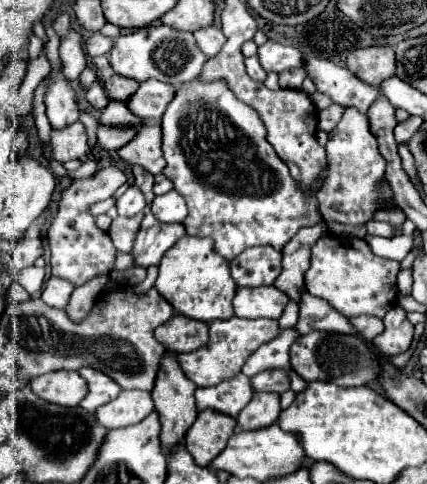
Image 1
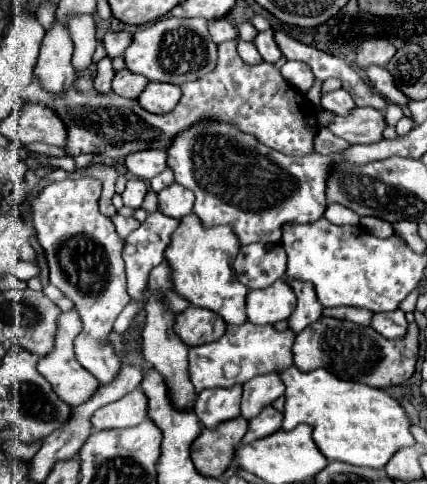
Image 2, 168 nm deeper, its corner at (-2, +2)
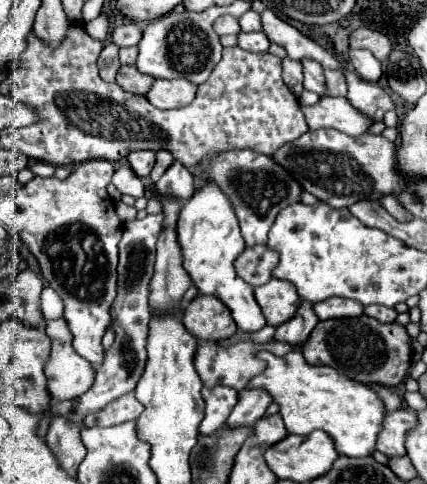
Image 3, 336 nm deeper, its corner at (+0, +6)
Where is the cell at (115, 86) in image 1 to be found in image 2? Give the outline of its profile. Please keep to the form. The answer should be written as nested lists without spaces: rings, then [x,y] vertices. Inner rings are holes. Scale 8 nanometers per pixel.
[[[123,68],[113,78],[113,92],[123,96],[123,98],[137,98],[145,90],[147,82],[149,80],[145,80],[143,76],[133,74],[127,68]]]

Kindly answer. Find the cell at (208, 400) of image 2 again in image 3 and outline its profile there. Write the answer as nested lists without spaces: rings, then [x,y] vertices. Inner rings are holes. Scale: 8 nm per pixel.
[[[213,386],[213,388],[203,388],[203,398],[205,398],[205,418],[199,424],[201,434],[213,434],[219,428],[225,426],[227,416],[231,414],[233,406],[237,404],[237,390],[229,386]]]

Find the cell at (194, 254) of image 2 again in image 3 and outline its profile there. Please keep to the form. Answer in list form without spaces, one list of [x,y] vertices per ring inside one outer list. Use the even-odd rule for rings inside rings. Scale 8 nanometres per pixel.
[[[201,182],[195,188],[195,194],[185,202],[179,222],[177,222],[179,244],[183,250],[183,268],[189,272],[193,284],[201,294],[213,294],[223,300],[223,304],[231,310],[233,320],[239,330],[255,332],[267,326],[267,320],[253,296],[253,286],[237,276],[233,262],[245,250],[243,236],[239,232],[237,216],[229,198],[217,188],[217,184]]]

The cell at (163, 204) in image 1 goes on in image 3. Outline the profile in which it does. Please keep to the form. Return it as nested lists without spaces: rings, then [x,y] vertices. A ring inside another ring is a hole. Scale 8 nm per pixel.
[[[175,160],[167,168],[167,172],[159,178],[159,182],[155,186],[161,194],[173,196],[179,200],[189,200],[195,192],[195,180],[193,180],[191,172],[179,160]]]

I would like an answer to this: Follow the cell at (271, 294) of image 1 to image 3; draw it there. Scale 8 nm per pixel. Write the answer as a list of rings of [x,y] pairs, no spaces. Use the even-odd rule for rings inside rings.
[[[271,278],[267,284],[257,286],[255,298],[263,310],[263,316],[271,326],[279,326],[291,320],[301,306],[301,298],[297,296],[297,290],[293,288],[293,284],[285,280]]]

